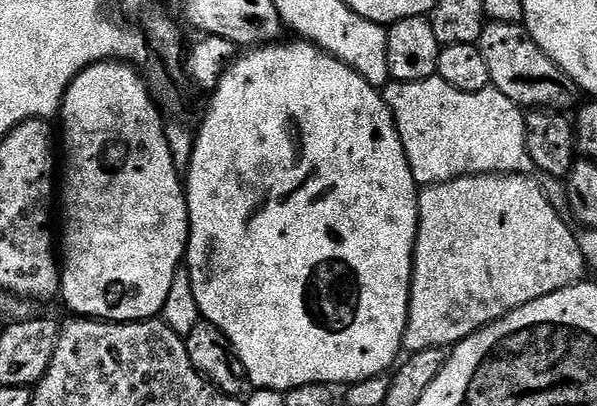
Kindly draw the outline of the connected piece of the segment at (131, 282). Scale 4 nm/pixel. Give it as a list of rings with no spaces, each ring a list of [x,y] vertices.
[[[100,61],[94,63],[92,67],[86,67],[85,70],[76,77],[69,85],[69,89],[63,98],[63,106],[59,108],[57,123],[63,126],[63,147],[61,143],[61,159],[67,162],[67,180],[64,181],[63,187],[61,183],[61,199],[63,195],[63,235],[61,231],[61,299],[67,302],[67,307],[79,317],[89,319],[101,319],[109,323],[138,323],[144,319],[154,319],[162,312],[165,305],[165,297],[169,297],[169,289],[173,286],[173,277],[177,273],[177,269],[184,262],[187,253],[187,236],[191,233],[191,214],[187,212],[187,193],[185,183],[179,177],[177,171],[173,169],[172,154],[169,153],[169,142],[166,141],[165,119],[162,119],[161,108],[154,100],[151,99],[150,93],[147,91],[147,85],[144,83],[142,74],[132,64],[126,61]]]

